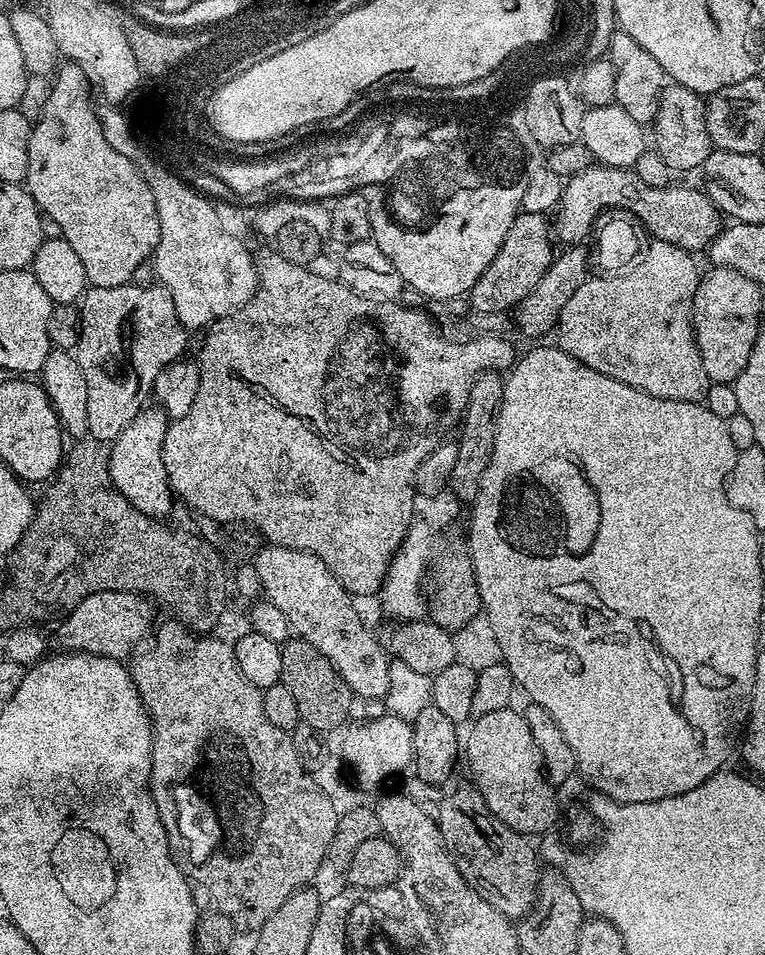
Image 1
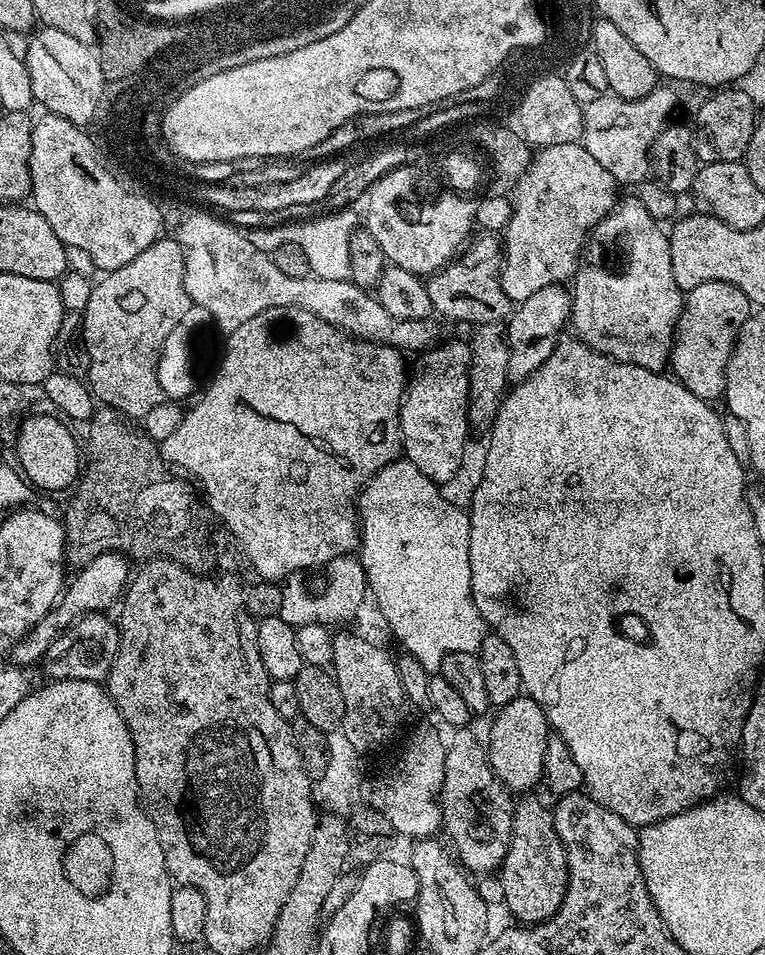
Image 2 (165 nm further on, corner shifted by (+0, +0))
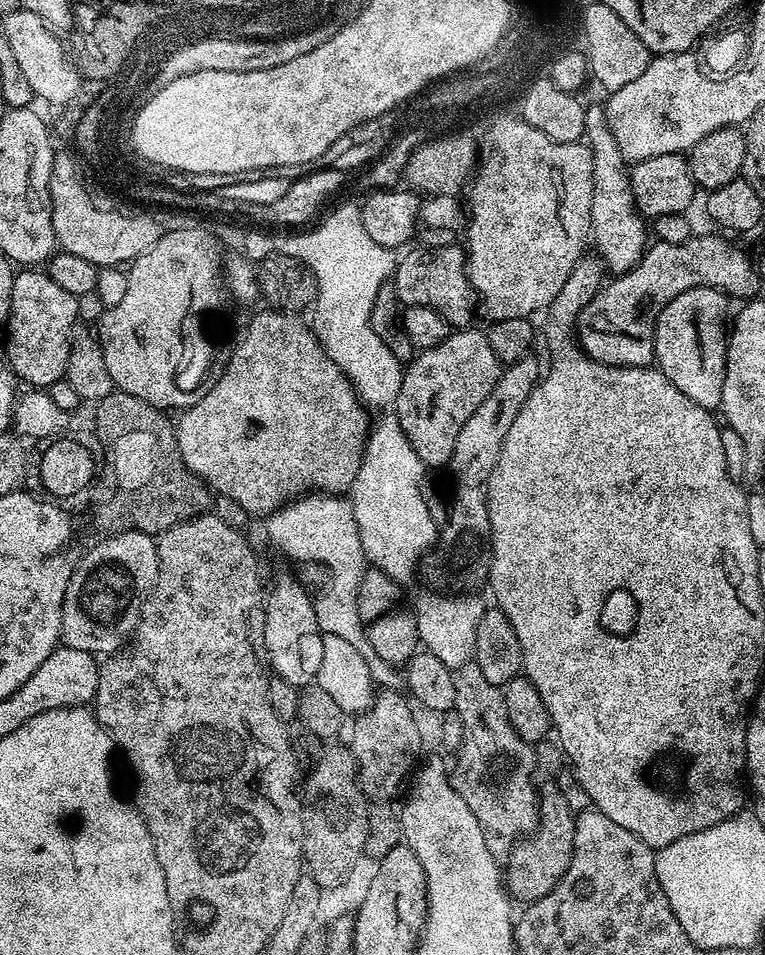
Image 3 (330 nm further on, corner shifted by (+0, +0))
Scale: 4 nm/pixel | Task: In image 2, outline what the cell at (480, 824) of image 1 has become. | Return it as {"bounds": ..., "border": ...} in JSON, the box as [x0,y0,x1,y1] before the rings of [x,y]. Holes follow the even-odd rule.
{"bounds":[438,727,514,873],"border":[[[467,727],[455,729],[452,740],[450,736],[446,744],[446,770],[438,793],[442,828],[445,833],[448,831],[451,847],[469,873],[495,873],[510,846],[514,812],[504,801],[502,785],[488,765],[488,753],[481,737],[479,740],[468,731]]]}

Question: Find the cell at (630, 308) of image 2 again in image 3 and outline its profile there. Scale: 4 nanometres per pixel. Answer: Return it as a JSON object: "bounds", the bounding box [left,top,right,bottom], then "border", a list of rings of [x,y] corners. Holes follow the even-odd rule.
{"bounds":[584,102,646,273],"border":[[[598,102],[592,105],[589,103],[585,107],[584,135],[588,147],[592,150],[594,162],[594,182],[590,202],[590,218],[592,219],[590,240],[593,245],[596,243],[595,255],[600,257],[609,273],[629,272],[646,251],[646,243],[644,244],[646,220],[636,210],[636,203],[632,197],[630,172],[626,167],[624,155],[618,150],[618,142],[614,142],[614,134],[610,134],[603,103]]]}

